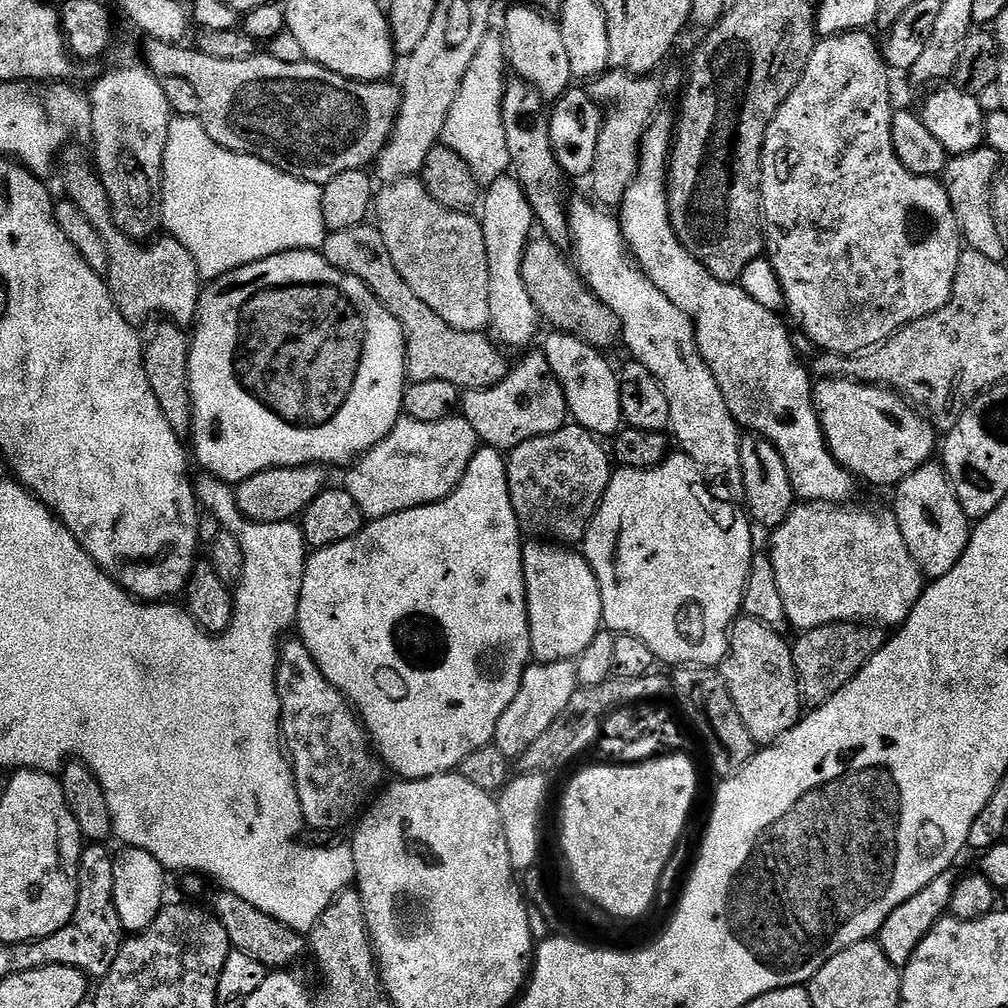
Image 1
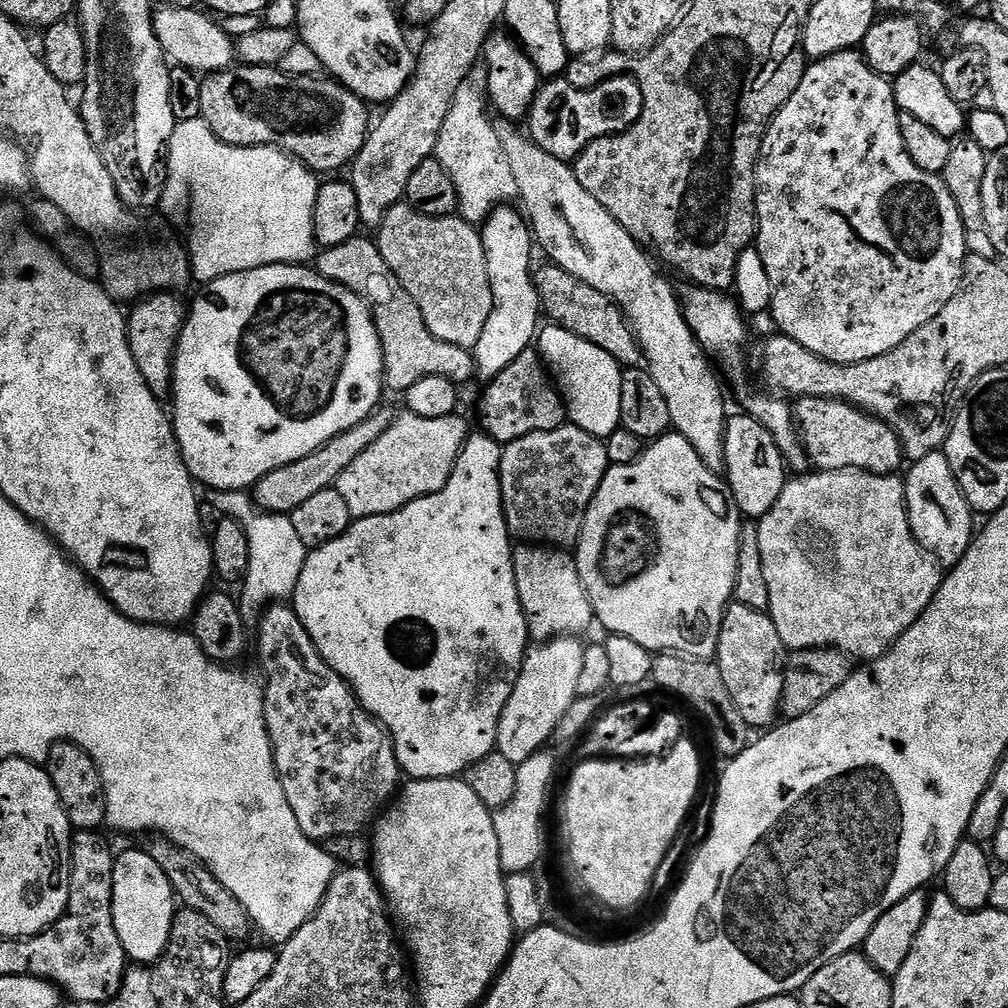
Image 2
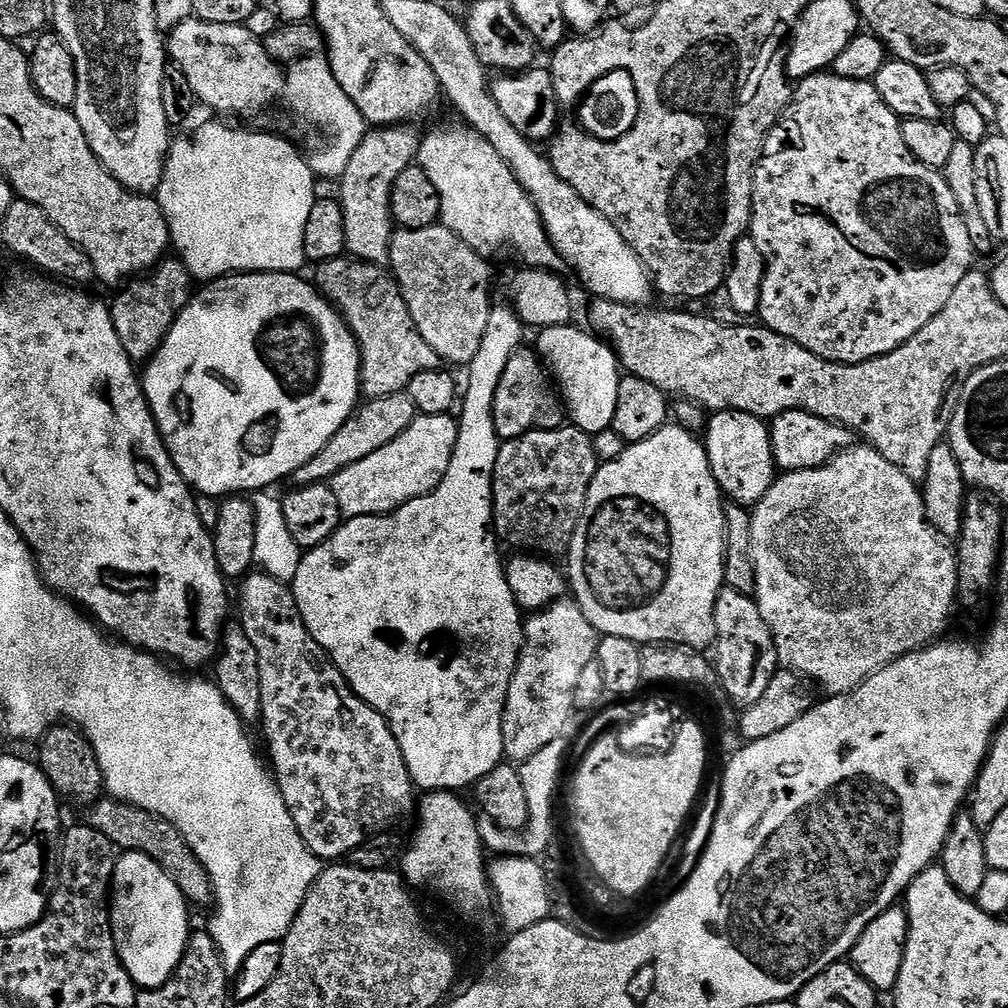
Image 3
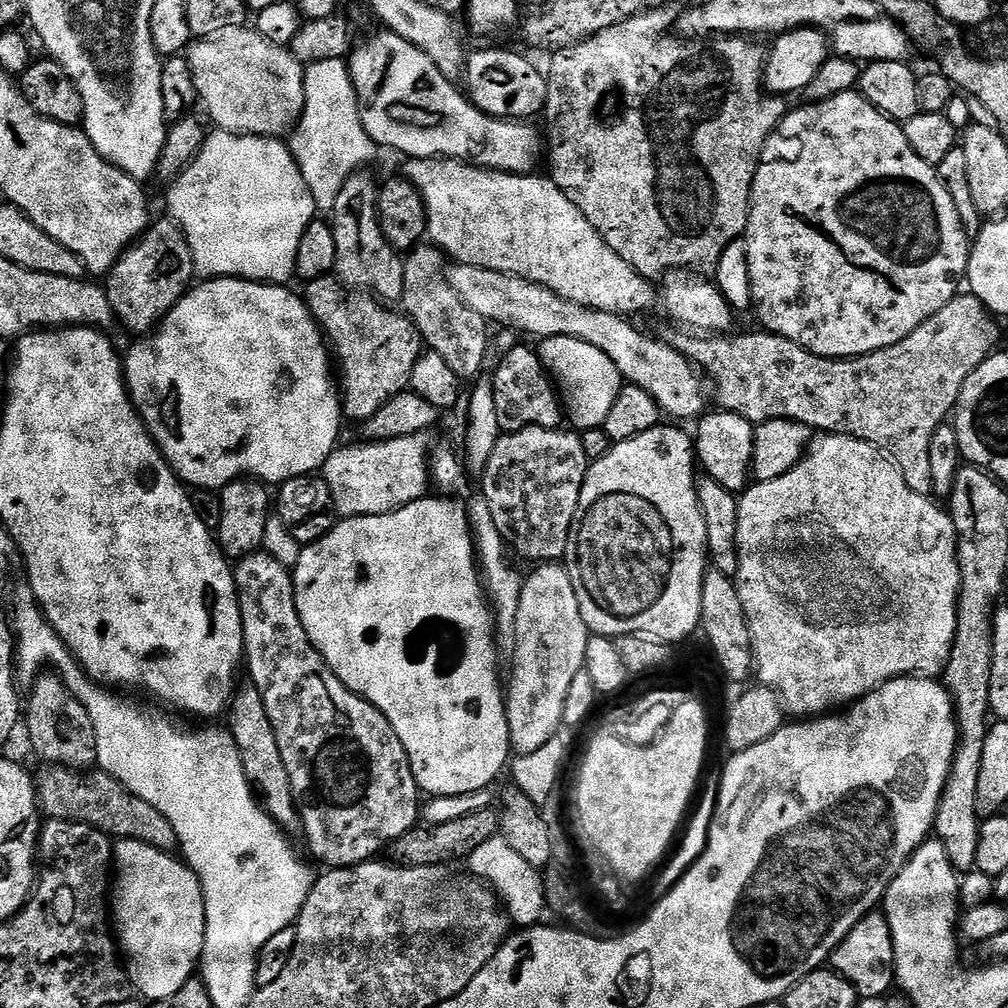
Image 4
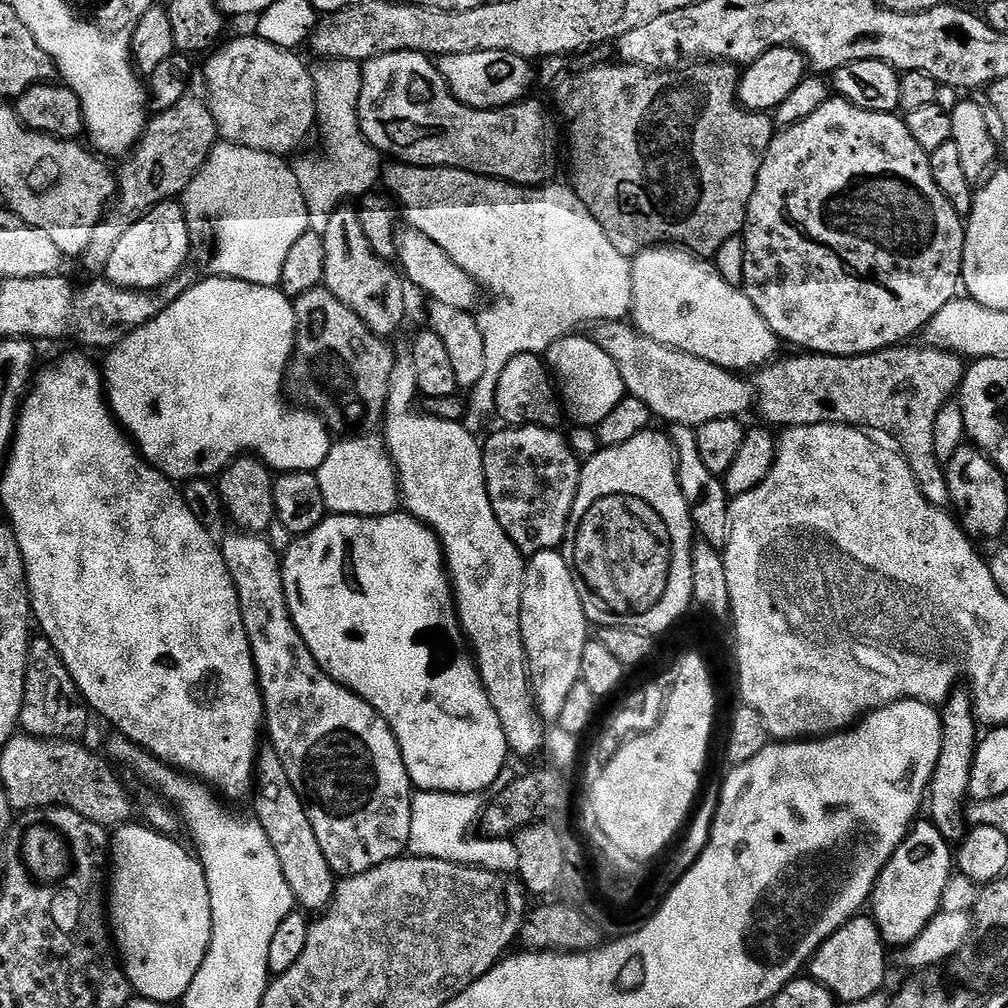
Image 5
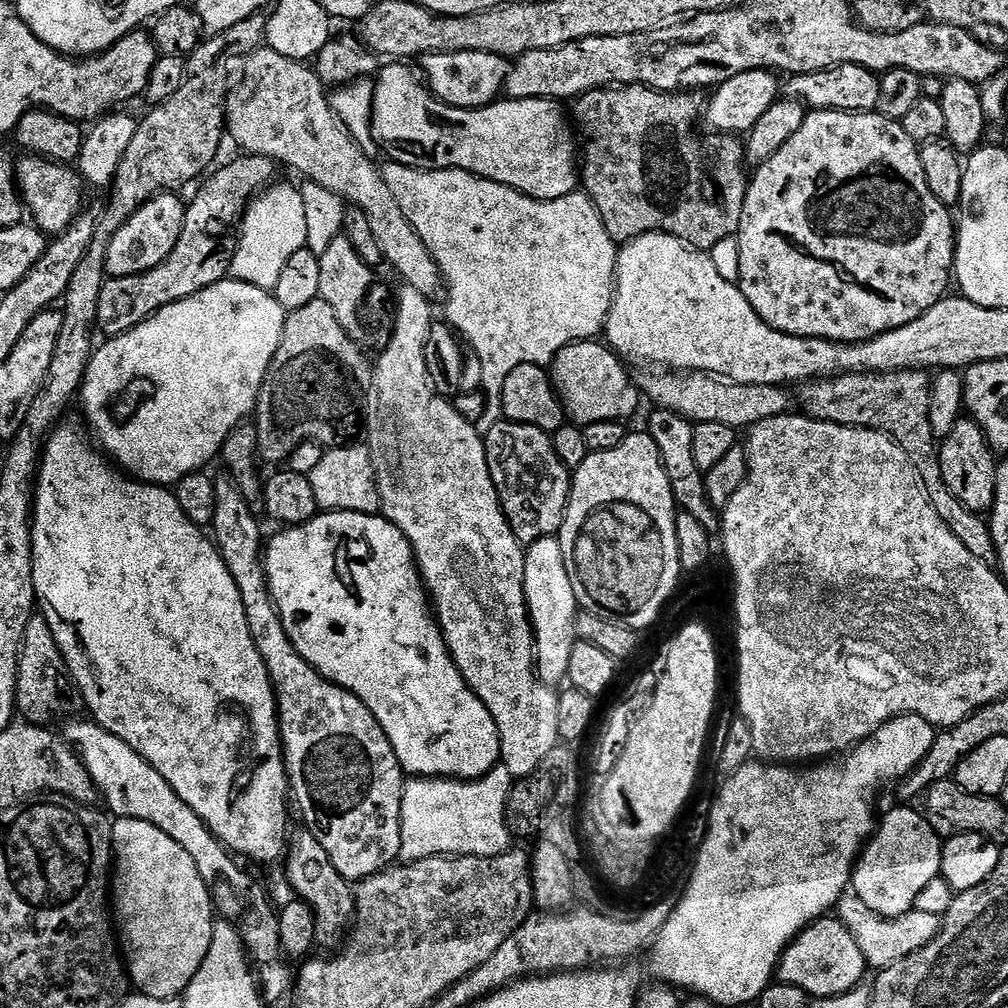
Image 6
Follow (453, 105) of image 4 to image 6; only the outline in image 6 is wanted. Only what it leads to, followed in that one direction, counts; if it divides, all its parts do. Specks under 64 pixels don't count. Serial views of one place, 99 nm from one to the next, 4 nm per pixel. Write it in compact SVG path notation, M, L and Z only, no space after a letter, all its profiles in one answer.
M402 62L389 63L379 71L375 81L372 136L375 143L388 152L391 161L418 170L460 169L542 201L575 193L580 182L578 142L559 101L504 98L475 110L452 107L435 97L419 73L406 66L409 65Z

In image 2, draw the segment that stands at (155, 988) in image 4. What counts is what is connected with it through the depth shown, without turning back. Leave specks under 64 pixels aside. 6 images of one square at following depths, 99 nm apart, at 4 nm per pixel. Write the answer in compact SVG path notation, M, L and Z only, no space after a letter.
M142 850L136 852L120 852L114 862L114 902L112 913L114 914L114 930L118 930L118 938L124 947L125 957L133 965L151 966L164 955L166 946L170 942L172 923L178 911L176 891L170 886L170 878L162 874L162 866L150 858Z

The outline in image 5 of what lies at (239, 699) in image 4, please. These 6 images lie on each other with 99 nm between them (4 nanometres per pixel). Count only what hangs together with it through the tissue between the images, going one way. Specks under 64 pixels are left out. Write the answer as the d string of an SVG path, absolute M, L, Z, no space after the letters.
M271 746L261 747L256 753L254 765L254 791L251 793L252 808L256 823L266 830L266 838L270 838L270 846L274 846L274 854L278 854L278 863L282 866L282 874L286 874L286 883L292 891L292 899L305 913L320 914L332 903L332 895L336 893L338 877L333 872L330 862L326 862L326 854L322 854L322 845L314 834L314 826L310 826L310 814L306 814L306 806L298 798L298 790L286 775L286 766L282 766L282 758Z

